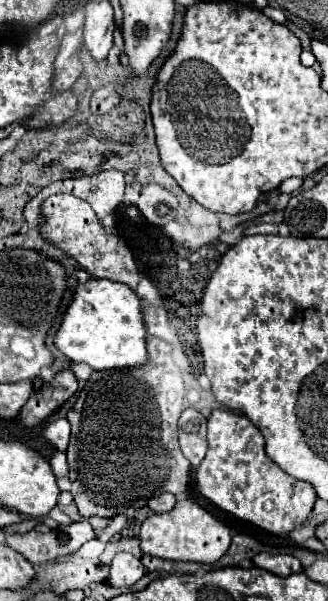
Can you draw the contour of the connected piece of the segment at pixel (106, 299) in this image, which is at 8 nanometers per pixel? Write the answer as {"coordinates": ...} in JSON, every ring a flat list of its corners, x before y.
{"coordinates":[[110,279,76,283,74,297,54,335,54,345,72,363,88,363,96,371,142,365,146,361,146,327,138,295,128,285]]}

